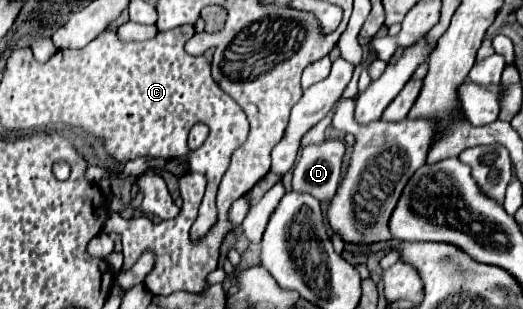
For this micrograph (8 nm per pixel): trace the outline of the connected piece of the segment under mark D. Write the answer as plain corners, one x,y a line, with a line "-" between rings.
324,140
322,144
302,148
292,174
292,190
312,194
320,202
332,200
340,184
342,156
342,140

